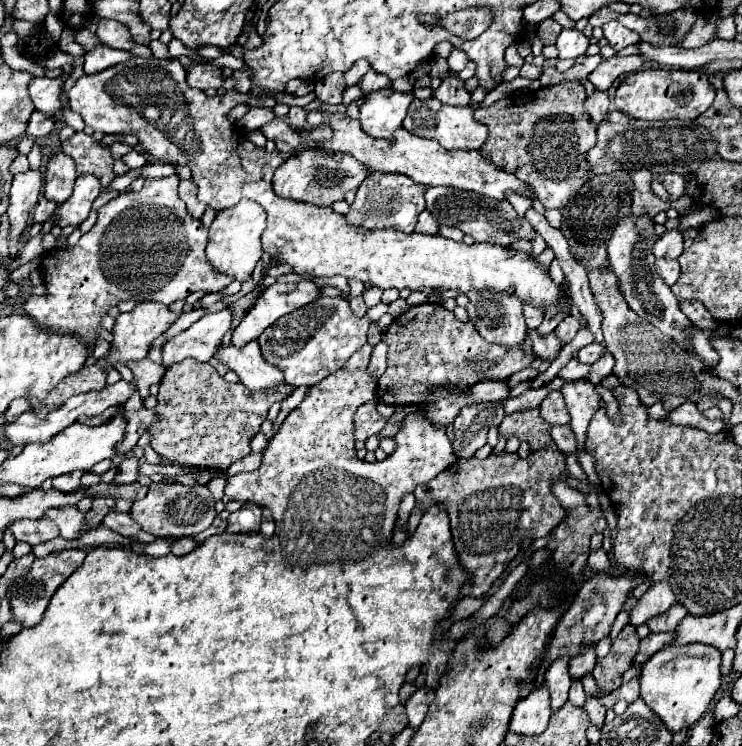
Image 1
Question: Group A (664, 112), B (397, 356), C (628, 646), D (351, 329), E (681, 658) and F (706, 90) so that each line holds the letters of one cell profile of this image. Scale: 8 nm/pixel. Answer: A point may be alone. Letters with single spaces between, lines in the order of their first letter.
A F
B
C
D
E

